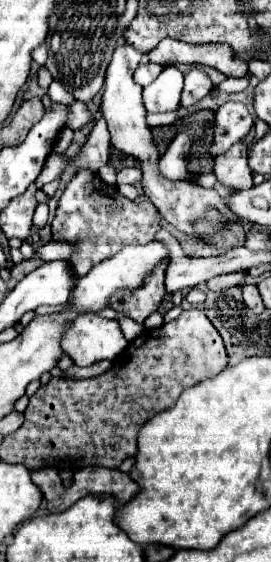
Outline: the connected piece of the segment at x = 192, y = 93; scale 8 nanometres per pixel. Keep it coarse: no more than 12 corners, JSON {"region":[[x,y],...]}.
{"region":[[203,70],[185,74],[181,106],[193,106],[211,92],[213,84]]}

